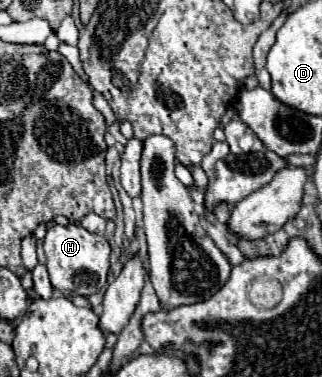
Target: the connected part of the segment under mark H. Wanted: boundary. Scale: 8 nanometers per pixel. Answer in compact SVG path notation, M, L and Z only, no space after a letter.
M52 225L44 237L44 253L46 267L50 273L52 287L58 289L66 297L74 295L92 295L106 285L108 277L108 259L110 259L110 243L106 237L86 231L82 225Z

